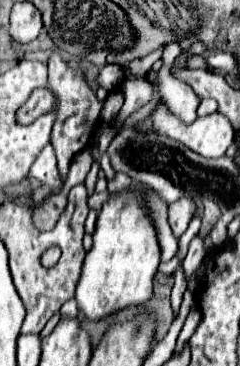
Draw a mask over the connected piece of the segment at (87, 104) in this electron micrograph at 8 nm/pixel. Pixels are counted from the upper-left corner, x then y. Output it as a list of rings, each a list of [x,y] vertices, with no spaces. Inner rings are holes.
[[[54,51],[50,55],[48,71],[50,71],[50,91],[56,97],[56,121],[54,121],[54,127],[52,127],[52,147],[56,149],[58,169],[62,173],[62,177],[66,177],[66,171],[68,171],[68,165],[70,165],[72,157],[78,151],[86,149],[88,137],[92,137],[92,133],[94,133],[94,127],[96,127],[98,117],[100,117],[102,101],[96,99],[96,93],[90,89],[84,75],[78,69],[72,69],[60,57],[58,51]]]

